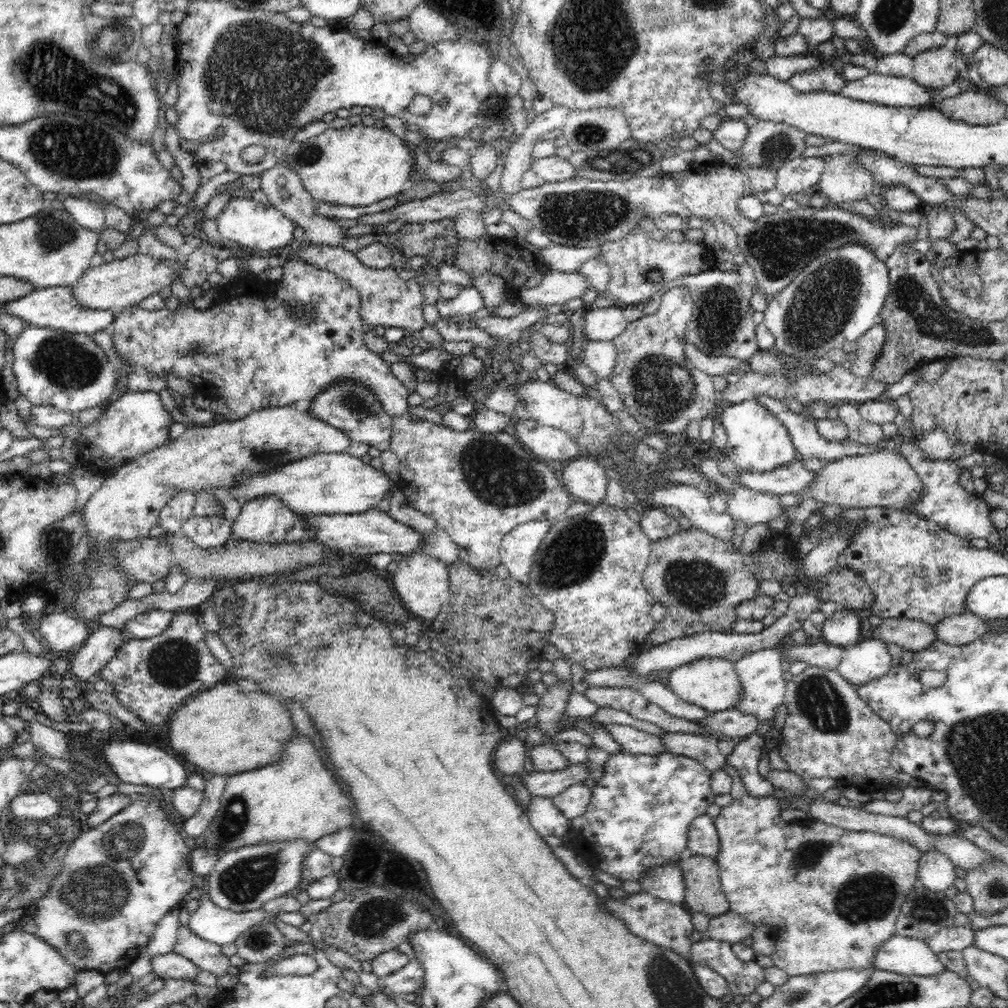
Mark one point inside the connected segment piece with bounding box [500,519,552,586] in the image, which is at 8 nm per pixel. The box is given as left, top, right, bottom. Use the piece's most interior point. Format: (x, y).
(518, 548)

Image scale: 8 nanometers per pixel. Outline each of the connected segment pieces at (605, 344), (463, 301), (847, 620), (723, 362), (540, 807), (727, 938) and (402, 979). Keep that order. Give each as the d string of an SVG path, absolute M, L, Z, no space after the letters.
M587 340L583 344L580 360L587 364L596 376L610 380L617 361L616 347L613 341Z
M475 286L464 287L456 298L444 300L442 296L435 303L442 319L455 315L470 316L484 307L484 301Z
M838 607L833 616L824 622L821 636L828 644L838 647L850 647L860 640L861 619L856 610Z
M684 340L684 351L690 360L690 366L700 369L711 377L720 375L726 377L727 374L738 374L741 377L752 371L748 361L730 356L710 356L686 340Z
M532 796L525 810L529 821L541 837L568 835L570 821L554 806L551 798Z
M728 911L720 916L710 917L704 935L712 940L719 940L733 945L751 936L754 929L755 925L748 922L743 916Z
M411 958L406 966L380 979L380 983L391 992L404 996L409 992L418 994L425 985L425 972L422 963Z

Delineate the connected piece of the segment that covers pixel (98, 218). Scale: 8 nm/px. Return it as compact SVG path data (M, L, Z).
M70 196L63 201L63 208L80 226L88 230L100 233L106 227L104 209L100 203Z

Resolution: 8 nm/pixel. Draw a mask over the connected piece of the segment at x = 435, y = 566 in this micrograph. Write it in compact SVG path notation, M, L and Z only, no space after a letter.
M420 551L403 556L402 560L397 564L397 569L389 576L394 583L396 592L404 601L404 607L413 618L421 622L433 621L441 612L444 604L448 603L451 596L447 565L431 556L422 554Z

